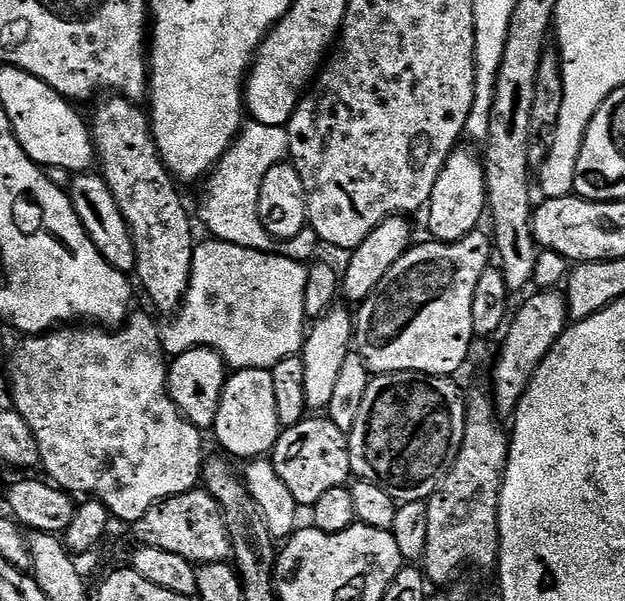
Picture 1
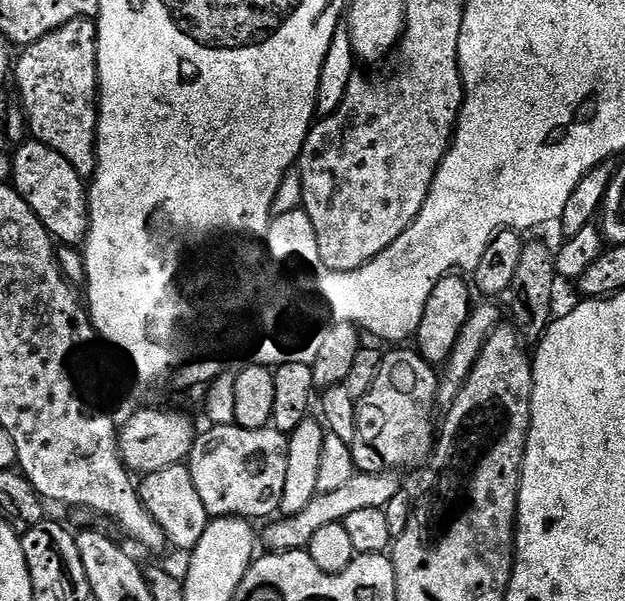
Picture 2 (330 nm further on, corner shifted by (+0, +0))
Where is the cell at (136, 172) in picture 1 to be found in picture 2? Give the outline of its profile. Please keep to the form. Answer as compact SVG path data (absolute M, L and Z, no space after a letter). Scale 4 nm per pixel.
M83 16L58 26L50 34L38 38L38 42L27 45L19 53L14 64L14 88L20 91L20 104L31 139L58 150L70 166L86 182L91 181L96 172L96 131L100 113L100 79L98 78L98 46L96 45L96 21Z

